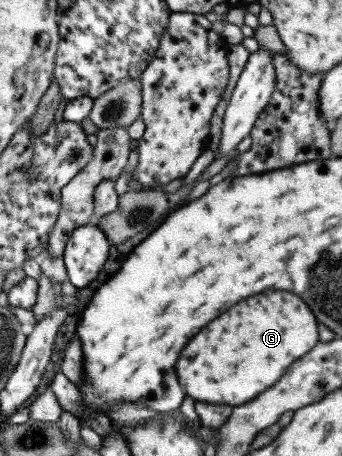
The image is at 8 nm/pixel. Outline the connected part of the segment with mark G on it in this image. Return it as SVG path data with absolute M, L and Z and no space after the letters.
M264 291L254 297L246 297L226 309L220 317L206 323L182 349L176 361L176 375L178 383L184 387L185 395L206 405L228 405L231 408L248 403L250 399L272 387L274 381L286 371L286 367L310 351L318 343L316 335L316 321L310 309L302 303L300 297L294 293L278 293L278 291Z

